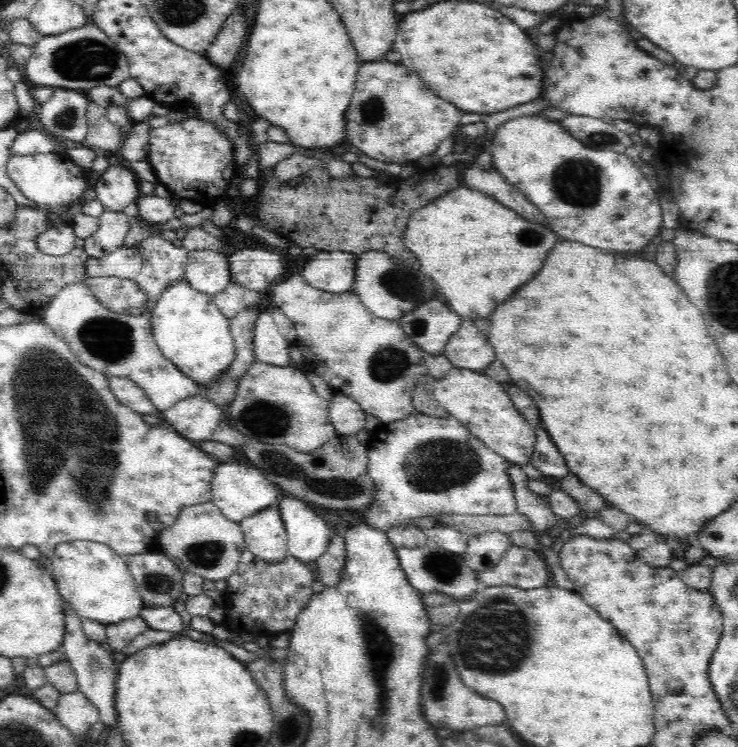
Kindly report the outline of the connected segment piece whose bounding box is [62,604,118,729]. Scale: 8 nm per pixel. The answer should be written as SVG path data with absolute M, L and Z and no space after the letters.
M66 604L64 610L64 621L66 621L62 650L65 659L75 670L78 691L91 700L92 705L100 713L100 722L106 729L116 726L116 708L114 708L114 696L116 696L116 676L118 676L118 666L114 662L113 652L102 648L100 643L90 640L83 631L81 622L83 617L78 616L72 609L68 610Z

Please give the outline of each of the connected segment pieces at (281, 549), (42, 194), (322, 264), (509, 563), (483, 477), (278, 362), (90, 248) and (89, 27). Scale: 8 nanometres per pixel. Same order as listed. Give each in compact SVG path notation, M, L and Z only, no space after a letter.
M278 506L254 513L239 525L246 549L252 554L268 561L279 561L288 555L287 532Z
M57 152L46 154L11 155L6 164L10 180L20 189L26 199L44 206L44 209L61 210L73 201L82 198L87 188L86 172L80 169L69 156Z
M319 251L300 272L308 284L326 292L351 291L356 278L357 254Z
M510 545L494 568L477 573L486 586L510 585L518 588L540 588L552 574L540 549Z
M414 414L391 423L381 423L372 432L367 447L369 457L367 475L376 485L373 503L365 508L364 522L370 528L384 532L398 527L412 527L416 518L452 514L460 516L496 516L517 512L515 491L508 477L510 461L490 450L474 436L457 418Z
M259 313L254 326L253 344L256 361L276 366L290 365L288 353L291 344L280 334L270 313Z
M105 210L100 218L100 226L92 236L84 239L83 249L88 257L100 258L104 254L124 247L125 238L130 230L132 219L124 212Z
M86 23L80 28L60 34L44 35L38 38L33 46L32 56L25 65L27 84L37 86L60 87L64 89L79 89L112 84L119 86L120 82L129 76L129 64L126 55L118 45L96 23Z

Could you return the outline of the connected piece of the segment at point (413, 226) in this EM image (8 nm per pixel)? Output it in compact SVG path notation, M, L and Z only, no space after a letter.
M460 185L445 194L434 200L434 204L430 203L412 214L404 234L404 243L420 262L418 270L422 270L440 286L444 298L450 302L449 307L456 314L468 318L486 318L496 308L496 304L502 304L514 290L526 284L544 266L548 252L557 242L557 234L547 227L520 218L516 212L502 206L484 192Z

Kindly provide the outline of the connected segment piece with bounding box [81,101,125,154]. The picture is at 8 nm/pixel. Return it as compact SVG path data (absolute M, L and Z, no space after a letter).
M94 101L88 104L88 130L81 144L106 154L116 153L125 137L119 126L112 124L107 117L108 109L98 106Z

